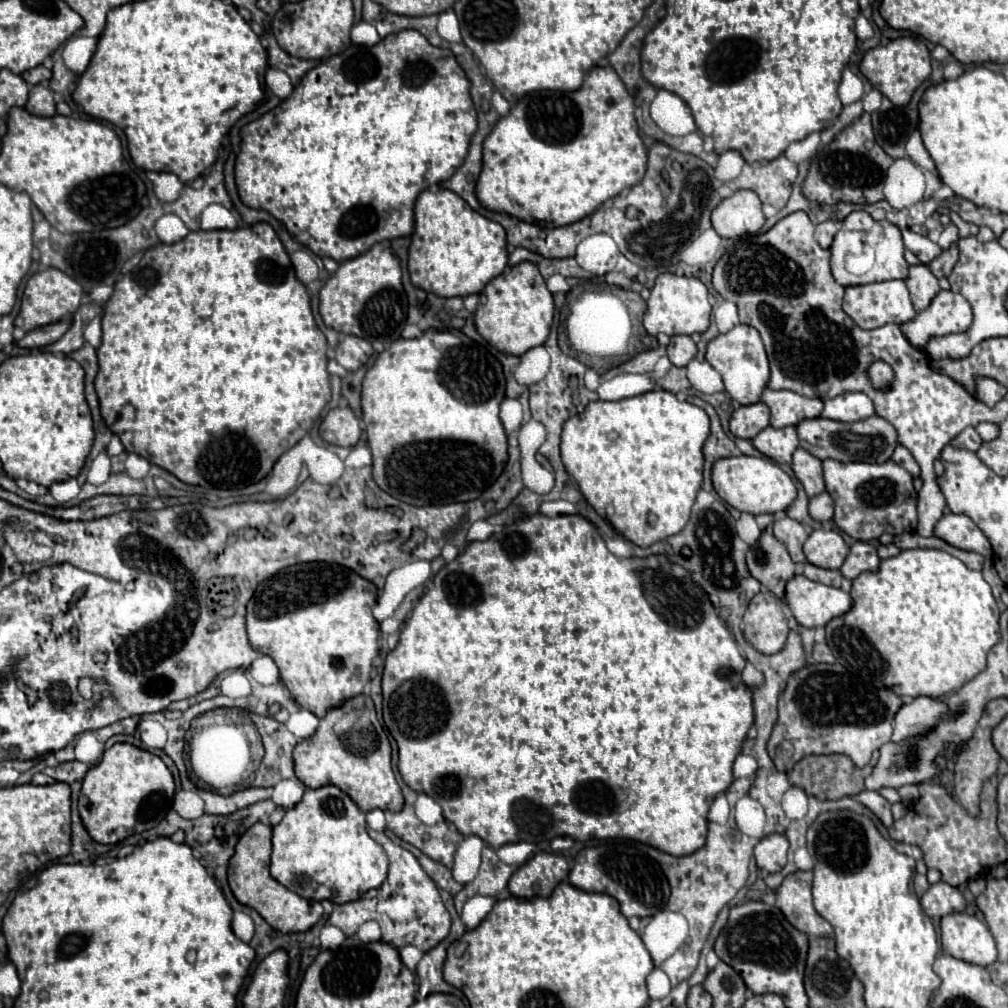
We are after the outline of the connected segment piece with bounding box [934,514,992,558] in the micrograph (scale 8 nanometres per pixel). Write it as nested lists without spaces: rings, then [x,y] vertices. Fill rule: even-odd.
[[[944,514],[934,526],[934,534],[960,550],[972,550],[982,554],[984,558],[992,558],[992,548],[988,538],[968,516]]]

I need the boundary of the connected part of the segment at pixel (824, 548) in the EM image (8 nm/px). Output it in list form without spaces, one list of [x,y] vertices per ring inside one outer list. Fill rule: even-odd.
[[[814,530],[804,542],[806,560],[818,568],[838,570],[848,554],[844,538],[836,530]]]

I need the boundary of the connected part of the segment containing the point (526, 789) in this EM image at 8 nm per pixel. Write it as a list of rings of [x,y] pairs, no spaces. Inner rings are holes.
[[[534,514],[528,518],[520,518],[512,524],[502,526],[496,534],[492,534],[488,540],[484,542],[472,542],[464,552],[458,554],[456,560],[452,560],[450,564],[446,564],[432,580],[432,588],[428,588],[424,592],[424,596],[420,598],[420,602],[414,606],[410,618],[404,622],[402,630],[400,630],[400,642],[398,646],[386,656],[384,662],[384,676],[382,676],[382,692],[384,692],[384,724],[388,726],[390,734],[394,736],[396,744],[398,744],[398,770],[402,774],[402,780],[414,790],[414,792],[424,792],[428,796],[432,796],[432,800],[436,800],[442,806],[444,818],[448,822],[452,822],[456,826],[458,832],[462,832],[464,836],[474,834],[480,836],[490,848],[498,850],[504,844],[512,844],[512,842],[542,842],[542,840],[552,840],[556,836],[570,836],[572,840],[580,840],[586,842],[590,838],[626,838],[626,840],[636,840],[636,842],[644,842],[648,846],[654,846],[666,854],[672,856],[688,856],[692,852],[696,852],[698,848],[704,846],[706,840],[706,814],[708,808],[712,804],[712,800],[716,798],[718,792],[728,790],[728,786],[732,784],[732,762],[738,756],[742,742],[746,740],[746,732],[750,730],[750,726],[754,724],[754,704],[752,704],[752,692],[750,688],[744,684],[742,680],[742,670],[744,670],[746,660],[742,658],[742,654],[738,652],[738,646],[734,642],[734,636],[728,632],[728,628],[722,624],[720,616],[716,614],[708,594],[704,592],[704,588],[700,588],[690,574],[680,566],[670,562],[666,556],[646,556],[646,558],[618,558],[614,556],[600,532],[582,516],[574,514],[574,516],[554,516],[548,518],[544,514]]]

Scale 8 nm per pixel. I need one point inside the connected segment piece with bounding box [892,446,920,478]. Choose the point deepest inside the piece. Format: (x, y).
(901, 456)

